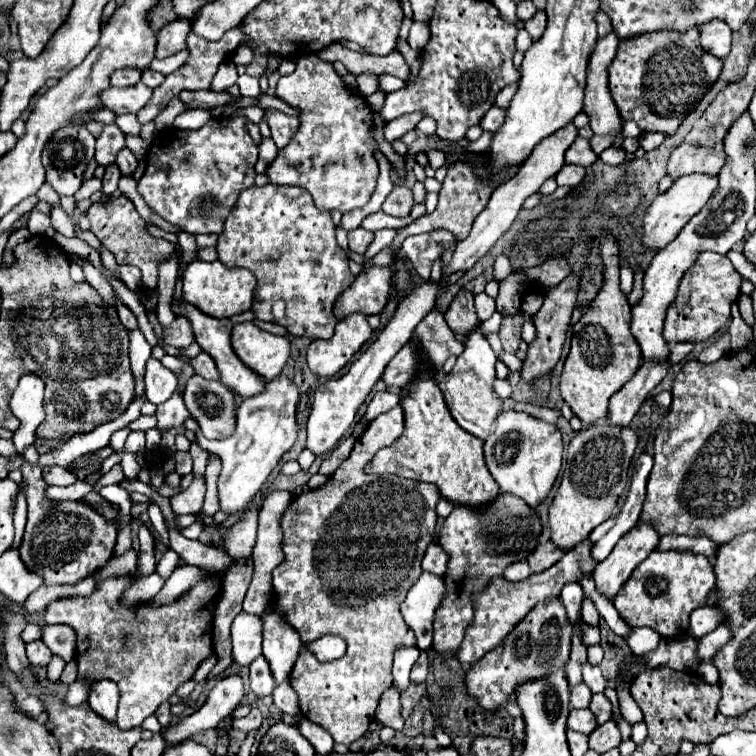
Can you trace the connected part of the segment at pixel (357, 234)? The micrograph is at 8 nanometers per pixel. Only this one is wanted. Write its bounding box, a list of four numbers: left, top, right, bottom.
[349,228,375,254]

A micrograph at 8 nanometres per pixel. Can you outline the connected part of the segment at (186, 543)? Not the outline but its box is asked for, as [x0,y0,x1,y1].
[170,530,233,574]

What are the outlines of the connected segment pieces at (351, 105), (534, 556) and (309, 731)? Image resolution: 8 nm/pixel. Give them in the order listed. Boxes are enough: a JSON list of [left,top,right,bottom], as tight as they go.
[[267,54,379,212],[527,540,565,572],[297,718,333,754]]

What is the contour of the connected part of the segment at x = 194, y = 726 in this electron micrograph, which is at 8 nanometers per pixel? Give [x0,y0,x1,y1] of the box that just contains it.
[163,676,245,746]

